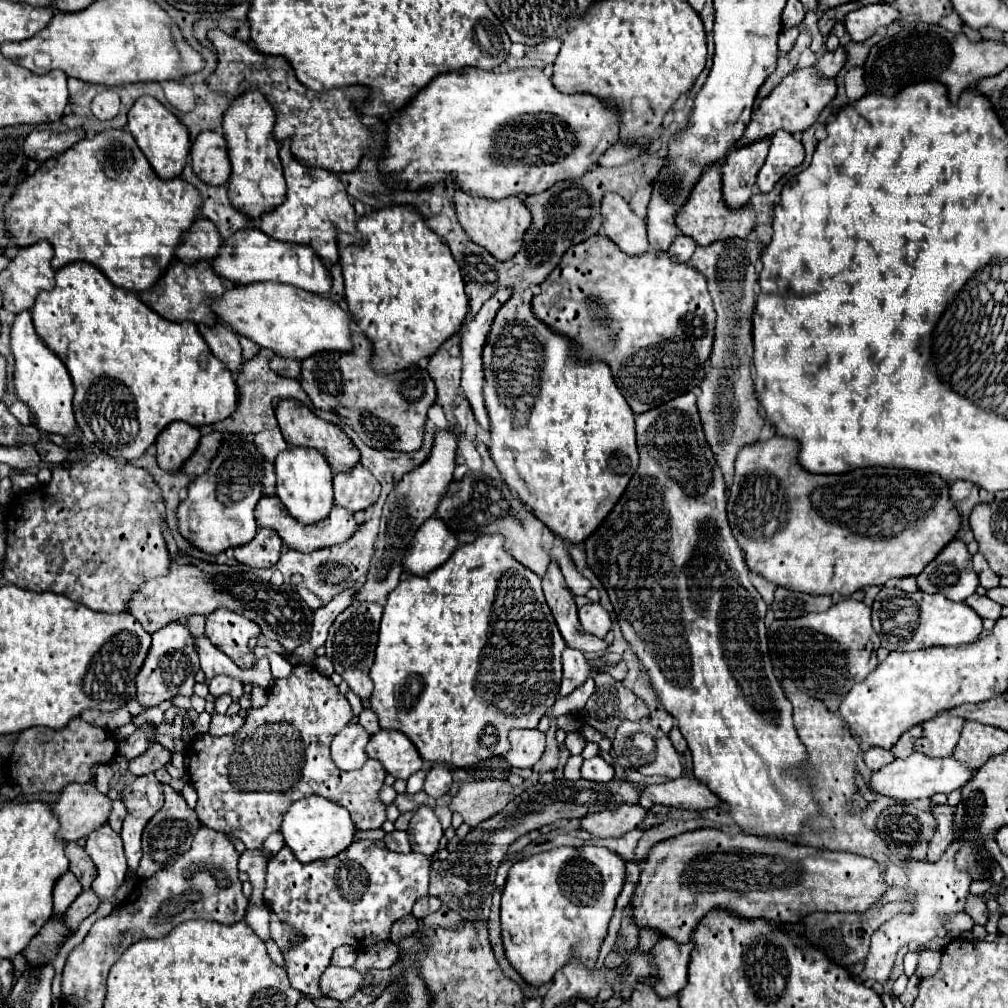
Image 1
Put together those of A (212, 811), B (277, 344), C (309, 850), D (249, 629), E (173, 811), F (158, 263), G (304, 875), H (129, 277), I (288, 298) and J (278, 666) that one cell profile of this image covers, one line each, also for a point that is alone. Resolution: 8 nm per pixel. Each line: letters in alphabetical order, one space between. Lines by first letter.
A
B I
C
D
E
F H
G
J

